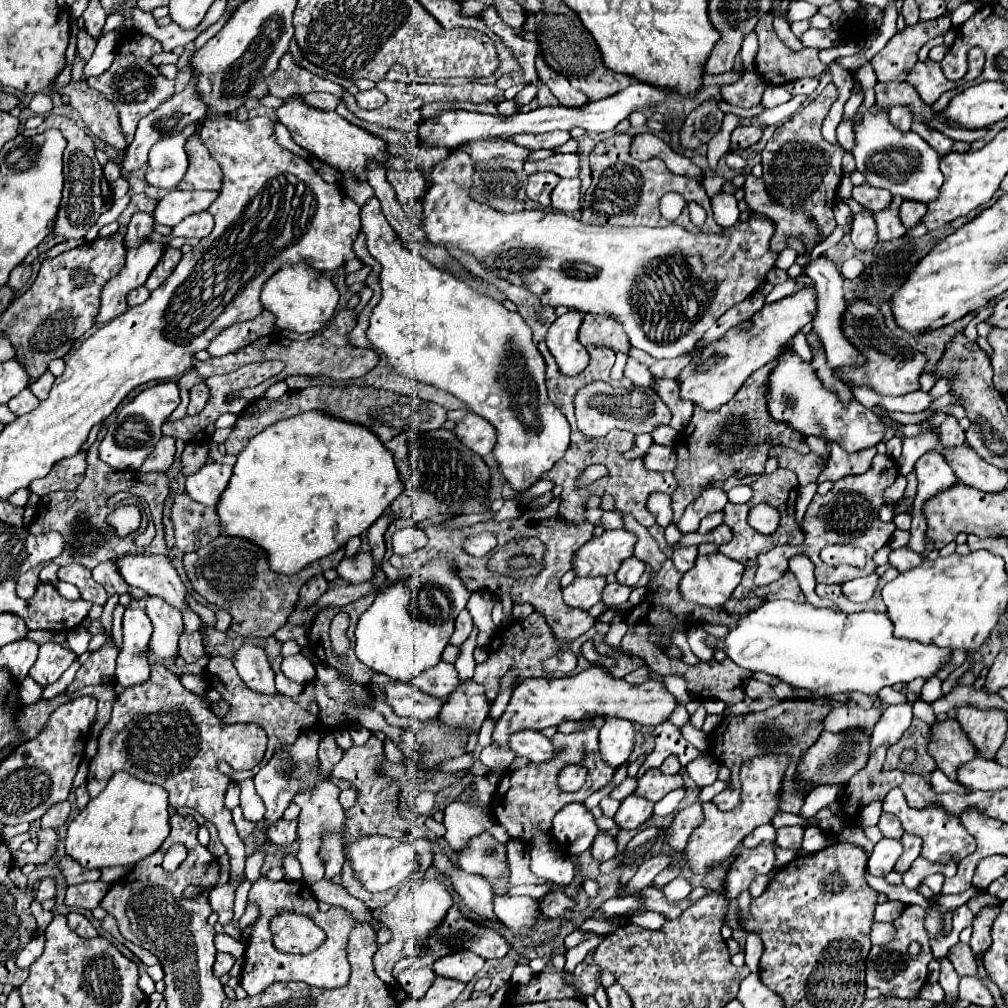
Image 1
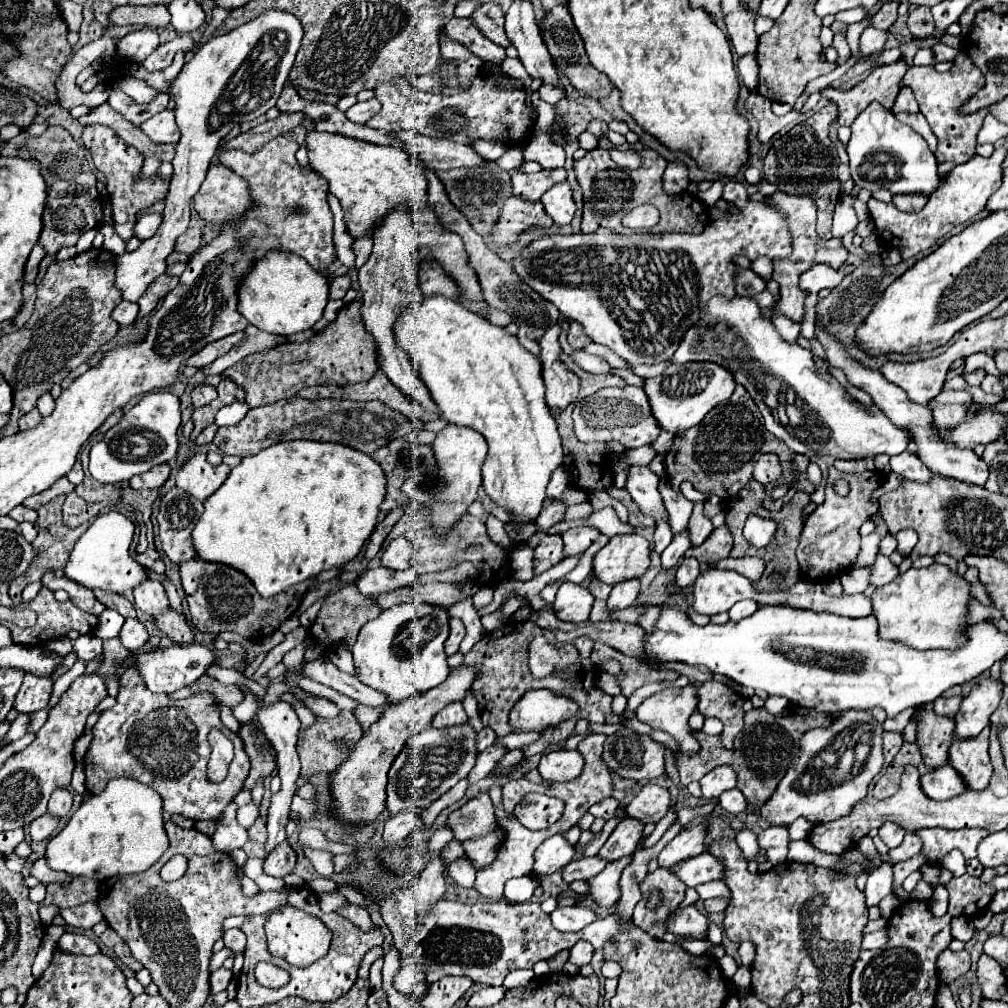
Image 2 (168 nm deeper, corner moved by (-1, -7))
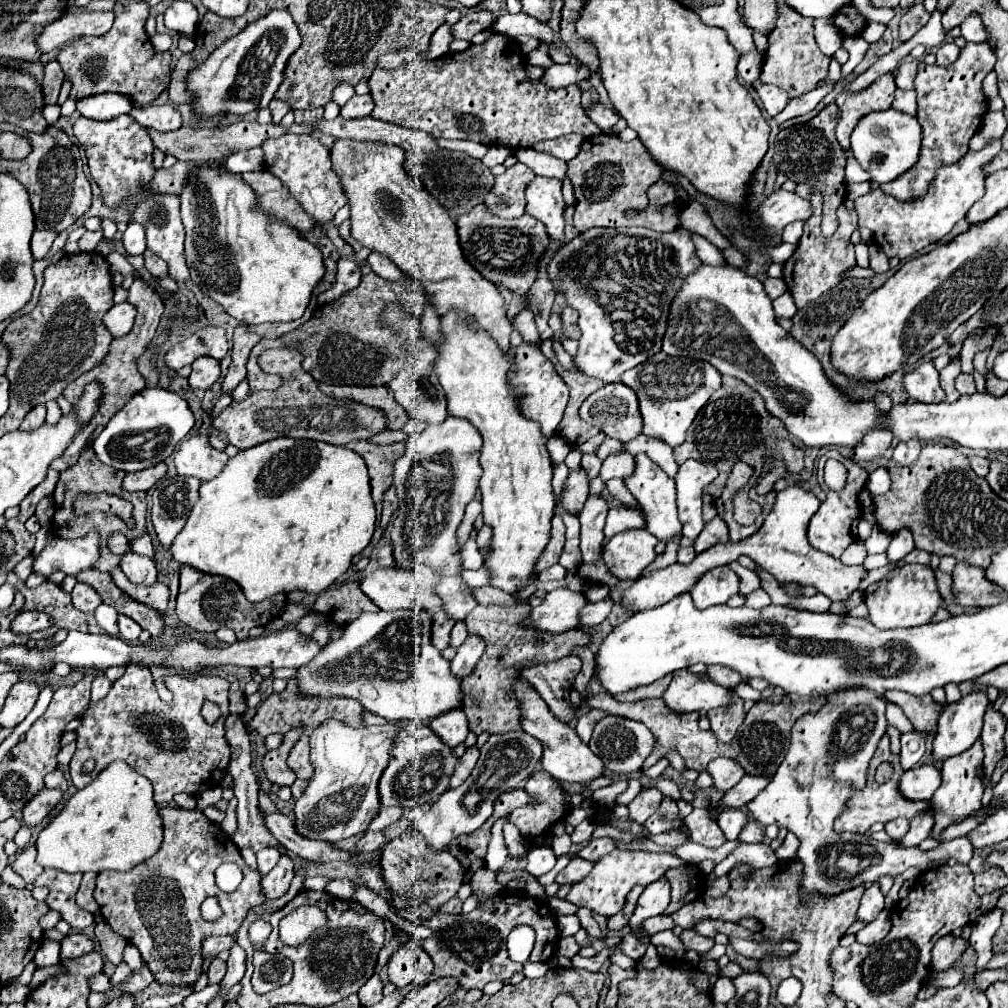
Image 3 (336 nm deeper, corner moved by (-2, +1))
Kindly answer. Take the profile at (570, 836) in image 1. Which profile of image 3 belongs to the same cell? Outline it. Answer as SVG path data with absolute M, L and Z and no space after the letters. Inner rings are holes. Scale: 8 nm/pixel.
M535 846L533 850L529 850L527 854L527 866L525 870L531 874L531 876L543 876L547 874L555 864L555 856L553 856L553 850L547 848L547 846Z

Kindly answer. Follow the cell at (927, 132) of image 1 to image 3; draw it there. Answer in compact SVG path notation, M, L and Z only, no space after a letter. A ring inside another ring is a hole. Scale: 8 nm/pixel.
M895 90L895 100L893 100L893 108L907 112L911 116L915 116L917 112L917 102L915 102L915 92L913 90Z

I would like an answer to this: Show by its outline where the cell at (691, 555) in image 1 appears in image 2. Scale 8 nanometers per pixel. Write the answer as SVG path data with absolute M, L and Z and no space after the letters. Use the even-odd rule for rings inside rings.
M684 558L682 564L678 566L678 572L676 572L676 584L680 588L688 588L696 582L700 570L698 570L698 562L696 558Z

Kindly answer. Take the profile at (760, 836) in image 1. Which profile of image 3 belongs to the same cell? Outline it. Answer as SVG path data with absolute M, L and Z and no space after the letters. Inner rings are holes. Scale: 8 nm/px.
M723 810L717 818L717 824L721 826L727 840L737 840L745 822L747 822L747 814L743 810Z

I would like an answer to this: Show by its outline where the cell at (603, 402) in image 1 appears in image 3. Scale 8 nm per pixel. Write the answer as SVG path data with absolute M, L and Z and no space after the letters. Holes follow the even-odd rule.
M605 384L581 406L581 418L597 426L607 438L627 442L641 434L641 414L635 392L621 384Z

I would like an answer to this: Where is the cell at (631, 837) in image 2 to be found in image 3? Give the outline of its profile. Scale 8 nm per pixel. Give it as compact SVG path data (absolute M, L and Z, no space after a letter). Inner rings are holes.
M597 838L587 842L581 850L579 850L579 858L585 858L589 862L597 862L599 858L603 858L605 854L609 854L615 848L611 838Z

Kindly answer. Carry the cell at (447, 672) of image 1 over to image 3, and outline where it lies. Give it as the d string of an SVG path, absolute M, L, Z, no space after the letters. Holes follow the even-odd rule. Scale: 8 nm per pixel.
M449 710L447 714L441 714L429 722L429 728L449 746L459 746L465 742L469 730L467 730L467 718L463 710Z

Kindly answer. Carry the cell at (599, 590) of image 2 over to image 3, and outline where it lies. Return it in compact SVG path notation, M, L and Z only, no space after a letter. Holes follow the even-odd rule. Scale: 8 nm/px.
M589 496L587 502L585 502L585 508L579 514L581 554L583 554L585 562L591 562L591 560L599 558L601 540L605 540L603 526L605 526L607 512L609 512L609 506L607 506L603 496Z

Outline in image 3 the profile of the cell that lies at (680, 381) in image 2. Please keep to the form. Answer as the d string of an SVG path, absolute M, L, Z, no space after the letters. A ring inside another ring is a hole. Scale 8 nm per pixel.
M657 352L643 364L627 370L621 376L621 382L637 394L639 412L643 418L643 434L675 448L685 442L685 432L695 420L695 414L707 402L711 392L721 386L721 374L709 362L695 358L673 358L665 352Z

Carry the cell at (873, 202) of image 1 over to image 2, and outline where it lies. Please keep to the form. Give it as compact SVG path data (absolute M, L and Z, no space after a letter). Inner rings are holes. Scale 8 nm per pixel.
M1000 146L994 150L994 154L990 158L976 154L968 162L954 166L948 172L948 176L944 178L944 182L940 184L940 188L928 198L928 204L924 206L924 210L914 212L914 214L900 212L896 206L892 206L892 202L886 204L886 202L880 202L876 198L870 198L868 210L870 210L870 216L876 224L876 232L882 240L882 244L888 248L900 246L902 258L910 258L910 256L934 246L952 228L974 220L974 216L986 208L988 198L1000 188L1002 174L1004 174L1004 168L1002 168L1004 158L1006 158L1006 150L1004 150L1004 146Z

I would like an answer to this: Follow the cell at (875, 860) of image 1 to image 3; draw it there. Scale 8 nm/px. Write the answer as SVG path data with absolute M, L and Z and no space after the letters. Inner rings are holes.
M873 882L863 894L861 906L859 906L855 918L863 924L869 924L869 922L873 922L873 918L877 918L877 914L883 910L883 906L885 906L885 896L881 894L879 884Z

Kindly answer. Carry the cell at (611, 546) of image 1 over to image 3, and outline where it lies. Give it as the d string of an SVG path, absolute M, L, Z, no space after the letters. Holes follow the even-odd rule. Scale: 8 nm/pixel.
M623 530L613 536L605 550L603 560L613 576L619 580L637 580L643 570L655 560L655 544L659 540L643 530Z

